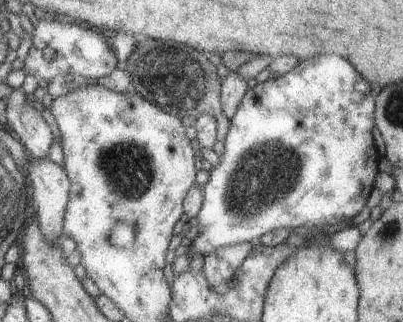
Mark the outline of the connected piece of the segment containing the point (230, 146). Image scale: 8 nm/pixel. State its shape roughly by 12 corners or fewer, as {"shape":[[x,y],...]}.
{"shape":[[338,55],[248,89],[190,252],[356,217],[372,85]]}

